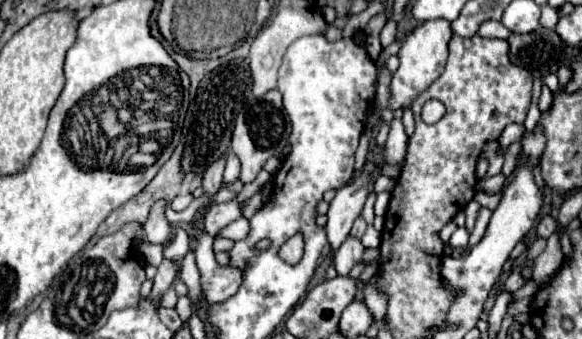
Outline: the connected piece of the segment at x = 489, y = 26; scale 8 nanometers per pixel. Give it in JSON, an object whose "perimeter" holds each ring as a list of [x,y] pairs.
{"perimeter":[[[489,20],[489,22],[483,22],[479,28],[481,38],[507,40],[510,34],[511,32],[500,21]]]}

